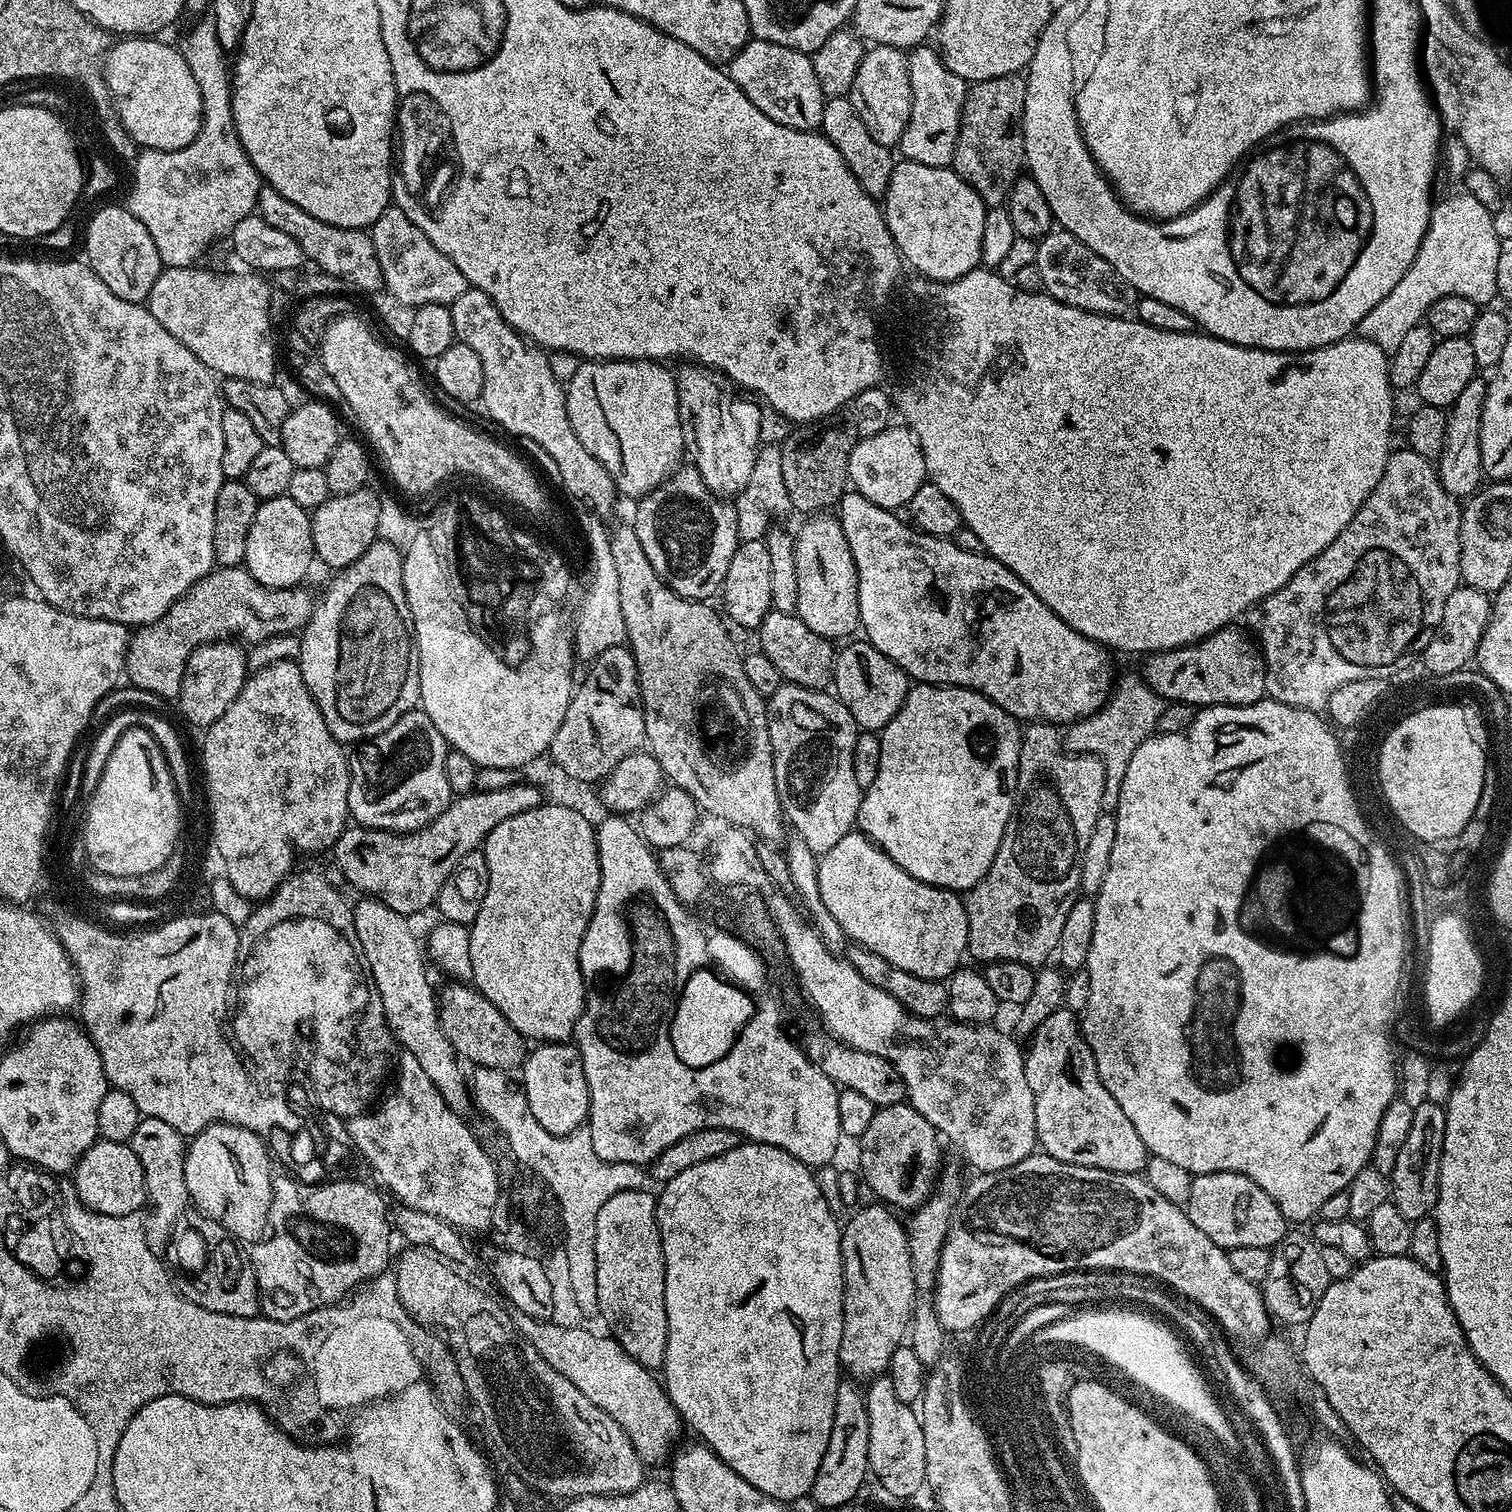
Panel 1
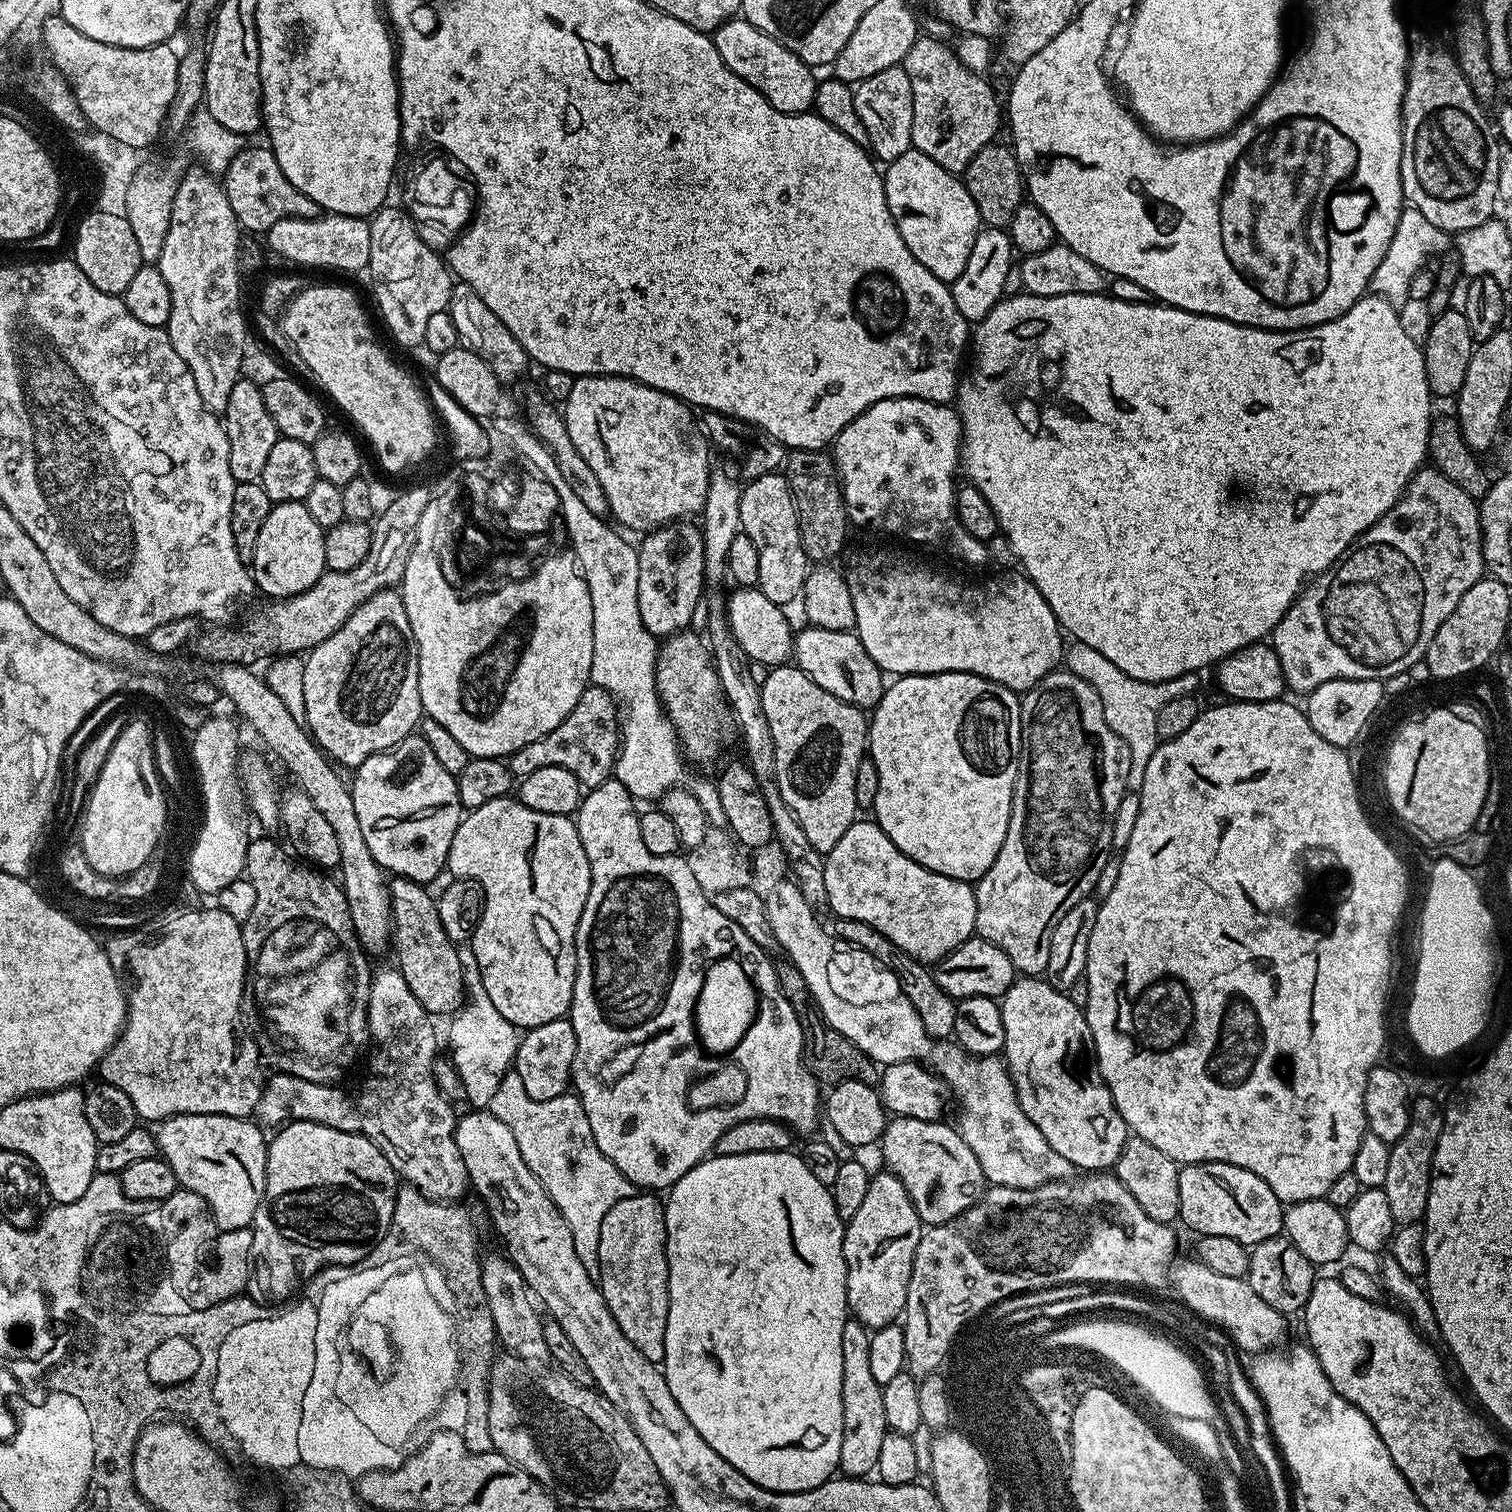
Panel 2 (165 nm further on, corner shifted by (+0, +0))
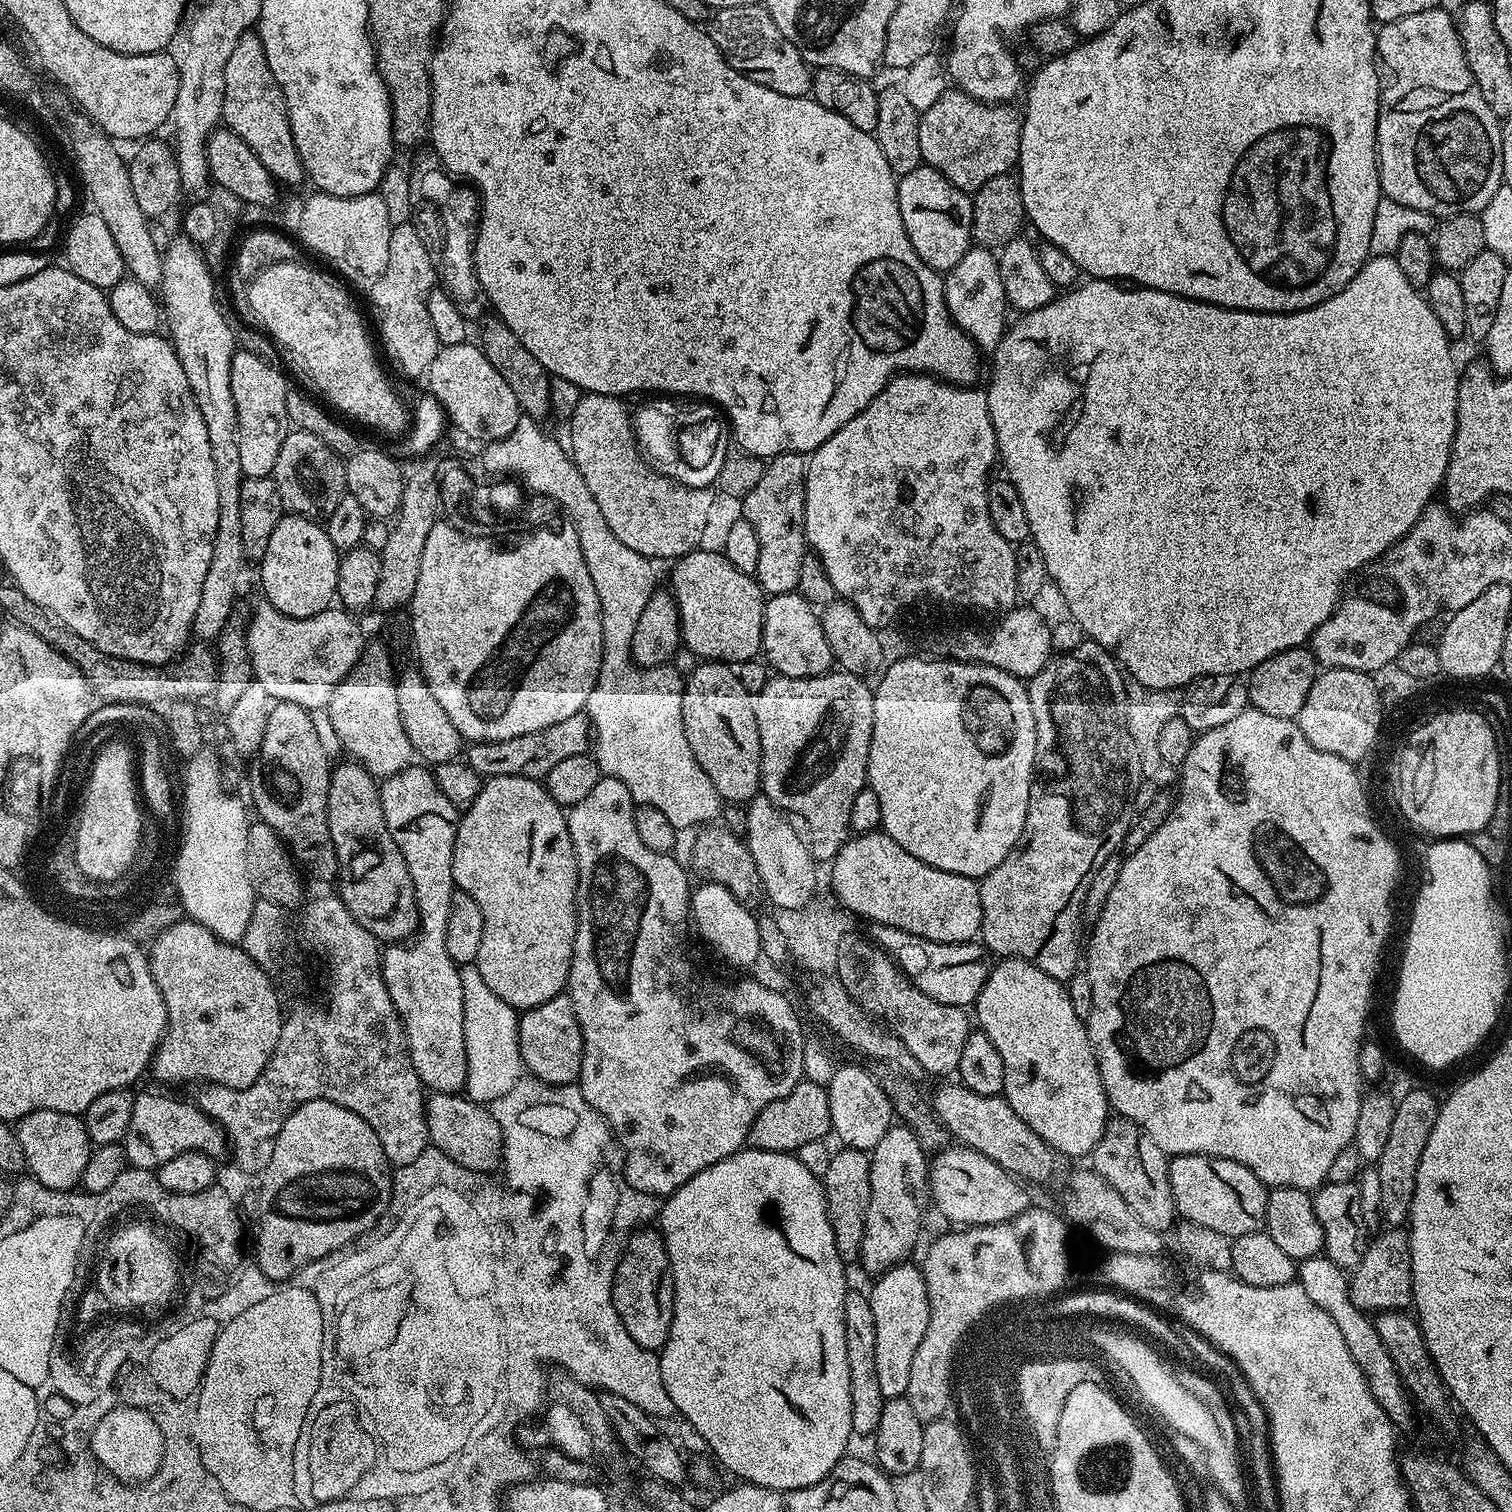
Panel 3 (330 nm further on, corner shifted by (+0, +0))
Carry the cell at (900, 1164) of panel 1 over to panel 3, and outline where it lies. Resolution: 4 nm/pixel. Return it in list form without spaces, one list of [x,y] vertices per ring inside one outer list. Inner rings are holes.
[[[949,1146],[931,1157],[928,1186],[934,1208],[936,1204],[937,1210],[956,1226],[1006,1222],[1027,1210],[1025,1199],[1030,1195],[1029,1189],[1012,1173],[998,1166],[998,1162],[963,1146]]]

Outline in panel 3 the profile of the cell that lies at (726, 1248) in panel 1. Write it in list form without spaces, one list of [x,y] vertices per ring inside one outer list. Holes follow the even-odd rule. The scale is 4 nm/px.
[[[745,1147],[706,1166],[706,1170],[694,1174],[694,1178],[667,1197],[658,1217],[658,1231],[664,1237],[664,1248],[668,1252],[674,1278],[674,1314],[670,1334],[658,1355],[662,1382],[676,1412],[688,1419],[689,1426],[708,1443],[709,1450],[720,1459],[721,1466],[737,1476],[737,1481],[779,1492],[809,1488],[822,1482],[822,1478],[826,1478],[826,1474],[830,1474],[830,1470],[844,1459],[849,1451],[848,1439],[853,1439],[854,1433],[850,1422],[850,1362],[846,1362],[846,1326],[842,1318],[842,1302],[850,1284],[844,1277],[846,1261],[836,1252],[821,1177],[810,1174],[794,1154]]]

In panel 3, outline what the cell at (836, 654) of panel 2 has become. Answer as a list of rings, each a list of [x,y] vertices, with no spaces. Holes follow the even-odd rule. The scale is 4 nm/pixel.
[[[799,591],[787,592],[786,594],[778,594],[777,596],[768,596],[764,602],[764,621],[762,622],[762,656],[766,661],[769,669],[773,673],[789,676],[790,678],[802,678],[803,676],[820,676],[823,672],[833,671],[834,661],[832,659],[832,651],[830,650],[830,642],[826,642],[826,634],[820,625],[820,618],[817,609],[812,605],[805,596],[800,595]]]

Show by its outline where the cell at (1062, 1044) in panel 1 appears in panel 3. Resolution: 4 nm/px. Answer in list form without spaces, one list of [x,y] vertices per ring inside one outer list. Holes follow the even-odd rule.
[[[1004,958],[999,963],[1000,965],[997,968],[995,965],[989,971],[986,978],[986,986],[982,986],[982,990],[978,994],[974,1005],[974,1011],[976,1011],[976,1016],[974,1012],[974,1020],[975,1023],[976,1020],[980,1023],[977,1024],[979,1031],[987,1034],[990,1042],[994,1042],[994,1046],[998,1046],[998,1054],[1002,1054],[1002,1062],[1004,1063],[1004,1091],[1002,1095],[1008,1101],[1008,1105],[1014,1110],[1014,1114],[1018,1114],[1018,1118],[1022,1118],[1022,1122],[1026,1122],[1026,1126],[1030,1126],[1030,1130],[1034,1130],[1034,1134],[1041,1136],[1061,1157],[1087,1157],[1096,1149],[1098,1142],[1102,1138],[1102,1134],[1106,1130],[1110,1119],[1110,1105],[1106,1090],[1102,1086],[1100,1068],[1096,1064],[1096,1052],[1092,1048],[1092,1043],[1088,1037],[1088,1029],[1085,1021],[1080,1020],[1078,1014],[1074,1014],[1074,1006],[1070,1006],[1067,987],[1061,981],[1050,978],[1050,974],[1038,970],[1038,966],[1034,966],[1025,960]]]

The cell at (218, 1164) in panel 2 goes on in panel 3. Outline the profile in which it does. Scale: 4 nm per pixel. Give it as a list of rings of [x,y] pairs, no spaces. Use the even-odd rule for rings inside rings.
[[[156,1092],[135,1093],[134,1114],[130,1114],[130,1126],[122,1141],[129,1165],[134,1168],[151,1168],[178,1158],[178,1154],[204,1152],[207,1156],[220,1158],[226,1152],[224,1129],[215,1120],[196,1107],[195,1103],[175,1100],[172,1096],[159,1096]]]

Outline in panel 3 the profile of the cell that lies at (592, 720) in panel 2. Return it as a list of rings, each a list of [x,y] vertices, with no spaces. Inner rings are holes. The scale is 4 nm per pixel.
[[[584,712],[574,714],[574,718],[565,718],[563,722],[554,722],[554,726],[546,726],[546,730],[538,730],[534,734],[518,734],[518,738],[506,738],[498,742],[485,742],[485,740],[478,740],[469,743],[466,748],[466,762],[481,778],[490,776],[517,776],[518,778],[530,778],[531,780],[543,781],[546,774],[550,774],[550,770],[554,770],[554,766],[558,766],[558,762],[562,762],[566,758],[574,758],[575,756],[587,756],[594,744],[594,733],[592,731],[592,724],[589,722],[587,715]]]

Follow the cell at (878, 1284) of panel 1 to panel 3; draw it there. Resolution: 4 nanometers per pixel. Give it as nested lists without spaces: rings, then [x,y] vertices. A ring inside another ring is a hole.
[[[893,1126],[882,1134],[882,1142],[870,1149],[870,1210],[866,1212],[866,1234],[860,1247],[859,1263],[871,1274],[903,1264],[920,1240],[924,1207],[930,1204],[929,1157],[918,1138],[903,1126]]]

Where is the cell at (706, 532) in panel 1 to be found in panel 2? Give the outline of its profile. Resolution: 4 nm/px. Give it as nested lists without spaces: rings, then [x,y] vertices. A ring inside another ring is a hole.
[[[692,522],[665,524],[647,533],[638,544],[638,614],[642,614],[642,626],[651,636],[667,638],[685,631],[696,616],[696,607],[701,607],[706,592],[704,582],[704,534]]]

